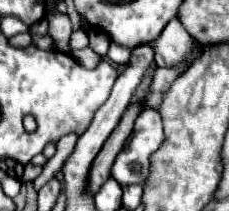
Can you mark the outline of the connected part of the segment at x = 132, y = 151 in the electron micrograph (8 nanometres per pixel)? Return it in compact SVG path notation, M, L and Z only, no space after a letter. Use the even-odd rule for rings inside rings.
M145 109L135 121L129 143L119 151L111 177L121 185L143 183L149 175L149 155L163 143L163 123L155 109Z

